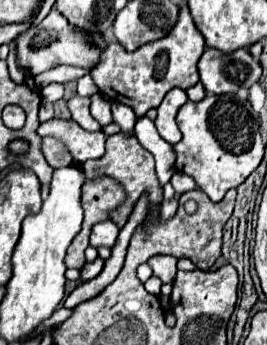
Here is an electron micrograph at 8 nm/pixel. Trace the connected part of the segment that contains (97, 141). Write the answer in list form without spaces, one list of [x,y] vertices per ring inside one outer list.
[[[53,118],[37,128],[37,134],[41,137],[52,136],[65,142],[69,152],[73,154],[77,164],[83,164],[87,160],[97,160],[105,154],[105,134],[99,132],[87,132],[79,128],[73,120]]]

